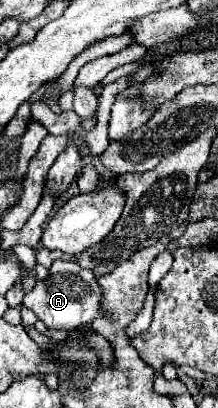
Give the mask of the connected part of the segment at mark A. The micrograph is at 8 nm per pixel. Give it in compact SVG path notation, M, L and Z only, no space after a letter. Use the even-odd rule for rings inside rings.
M55 260L45 280L37 280L35 288L25 294L23 306L29 308L47 328L75 332L89 326L101 314L101 288L93 272L83 270L73 260Z

